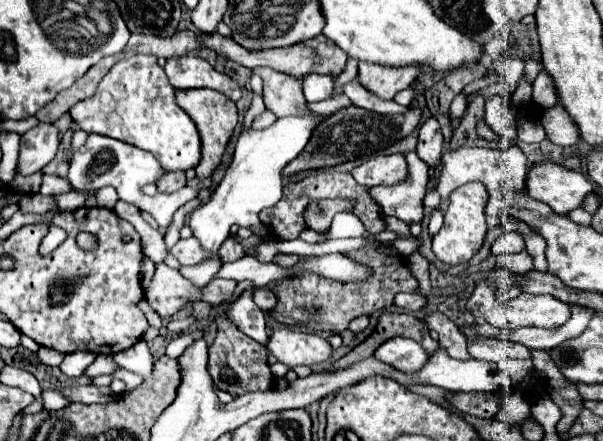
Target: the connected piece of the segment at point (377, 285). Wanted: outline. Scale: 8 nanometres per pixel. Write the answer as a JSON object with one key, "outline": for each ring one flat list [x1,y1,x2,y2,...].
{"outline":[[370,245,358,251,344,253,346,257,354,259,356,263,364,263,364,267,370,269,370,277,364,281,332,281,316,273,294,273,292,277,286,277,286,283,274,285,272,291,278,297,276,307,270,311,272,319,282,325,298,325,310,331,326,331,326,333,344,333,348,329,348,323,360,315,372,315,380,309,386,309,394,303,396,293,416,293,418,281,410,273,408,263,402,263,402,257,386,255,382,251,372,249]]}

